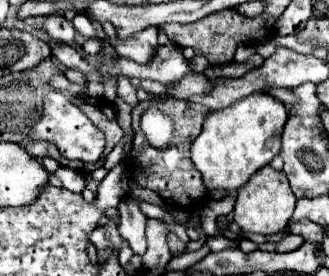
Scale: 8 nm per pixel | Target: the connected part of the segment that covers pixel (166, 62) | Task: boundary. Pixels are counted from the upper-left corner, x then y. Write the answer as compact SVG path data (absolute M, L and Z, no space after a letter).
M169 43L163 47L157 47L157 53L151 61L151 65L137 65L129 59L119 59L113 65L103 65L99 67L101 75L105 77L103 87L105 87L105 99L113 101L117 95L117 77L125 75L125 77L139 77L139 79L155 79L161 83L179 83L183 77L195 73L193 65L189 59L183 57L181 47Z

